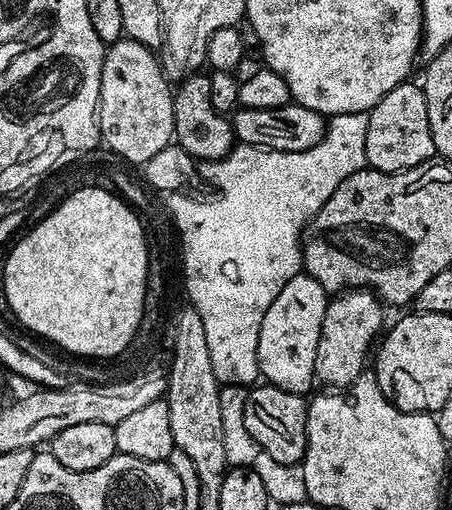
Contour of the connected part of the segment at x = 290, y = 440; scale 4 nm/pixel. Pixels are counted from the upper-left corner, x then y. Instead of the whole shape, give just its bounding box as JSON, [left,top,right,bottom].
[244,382,307,464]

